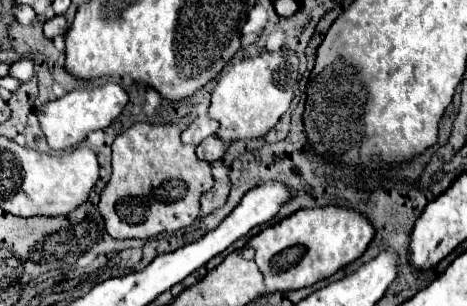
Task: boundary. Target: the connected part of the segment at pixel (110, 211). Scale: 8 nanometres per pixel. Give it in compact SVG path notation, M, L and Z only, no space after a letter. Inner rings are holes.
M134 124L112 144L112 176L100 194L98 210L104 218L106 232L114 240L124 238L148 238L160 232L176 232L190 226L200 214L200 196L212 188L214 180L210 174L210 164L202 162L194 154L194 146L180 142L180 130L176 126L156 126L156 124Z

